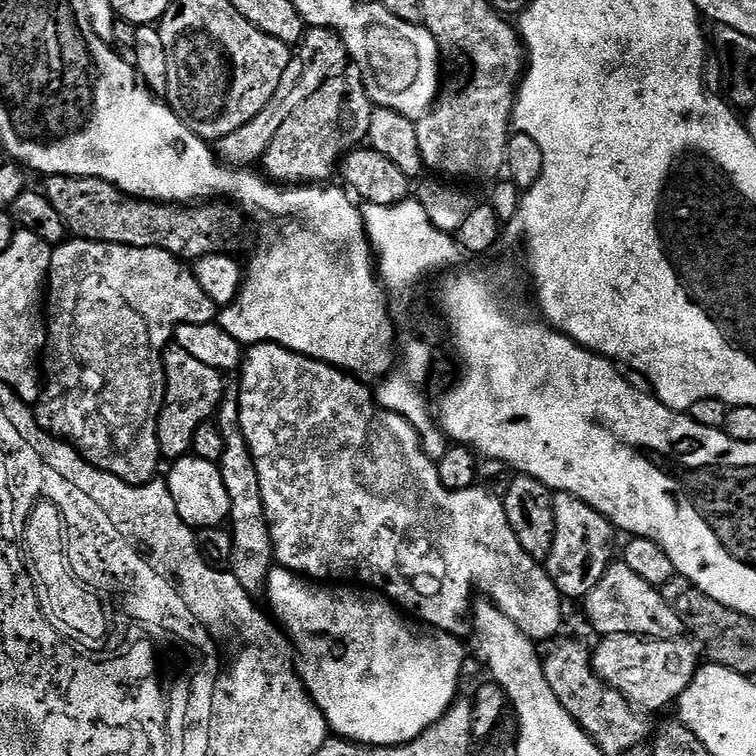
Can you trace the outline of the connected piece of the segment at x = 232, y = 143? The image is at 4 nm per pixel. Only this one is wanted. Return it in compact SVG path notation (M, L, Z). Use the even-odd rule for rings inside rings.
M309 27L305 31L304 39L295 49L294 55L285 63L283 72L279 73L276 89L268 101L257 107L254 118L246 122L234 134L226 134L221 140L215 141L214 148L221 160L233 166L252 166L263 161L270 142L274 142L274 134L278 134L280 127L286 123L286 118L314 94L332 76L343 76L349 71L350 57L342 38L333 28ZM296 52L296 57L295 56ZM293 59L293 60L292 60Z

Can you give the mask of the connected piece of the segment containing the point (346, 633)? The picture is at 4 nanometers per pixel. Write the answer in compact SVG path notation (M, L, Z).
M273 566L270 570L266 589L267 596L275 623L286 633L289 641L294 645L299 659L300 656L304 659L304 665L301 663L298 668L301 681L316 707L323 712L324 721L327 722L329 729L337 737L355 740L358 744L408 744L411 740L417 740L430 725L444 717L449 708L452 707L452 703L457 700L456 687L460 684L460 667L464 664L464 648L456 641L459 639L453 633L439 630L429 631L427 633L429 636L423 636L418 629L404 624L404 620L406 621L405 613L397 608L387 596L377 594L372 590L361 590L356 586L325 586L323 583L313 582L288 568L279 566Z

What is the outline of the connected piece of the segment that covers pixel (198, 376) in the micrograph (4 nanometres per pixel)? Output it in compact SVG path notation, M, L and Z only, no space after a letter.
M175 342L162 353L164 362L164 405L158 418L158 446L165 461L175 462L191 453L194 434L202 422L213 419L220 411L226 391L225 373L198 362L194 354L186 354Z

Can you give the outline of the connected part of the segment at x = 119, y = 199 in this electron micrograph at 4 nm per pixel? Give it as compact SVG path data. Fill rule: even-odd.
M49 176L43 183L44 197L48 199L50 206L54 206L54 210L58 210L62 222L77 240L166 250L166 254L179 256L185 262L195 262L211 252L224 252L227 244L244 228L244 220L240 217L241 209L228 202L200 202L195 206L185 206L161 204L159 200L140 200L97 176Z

